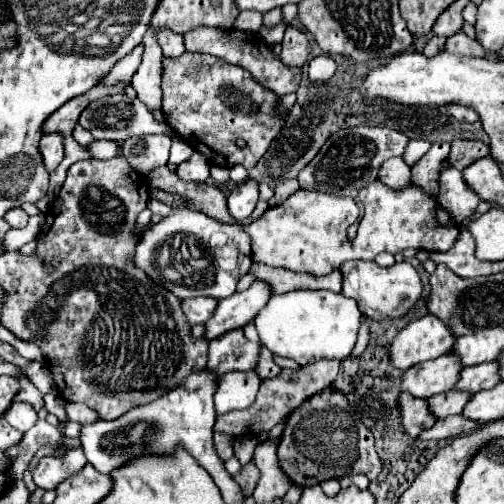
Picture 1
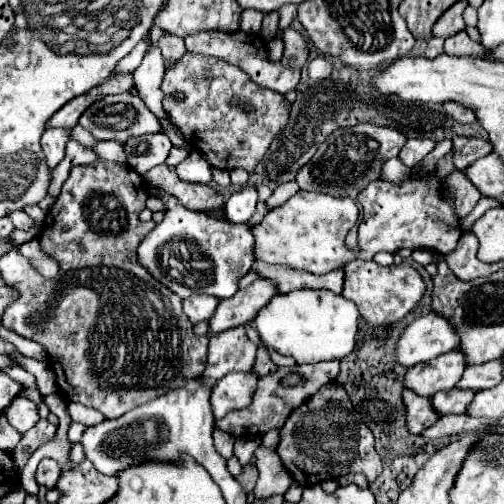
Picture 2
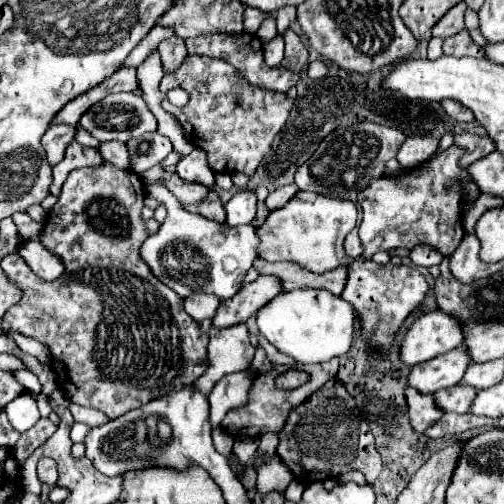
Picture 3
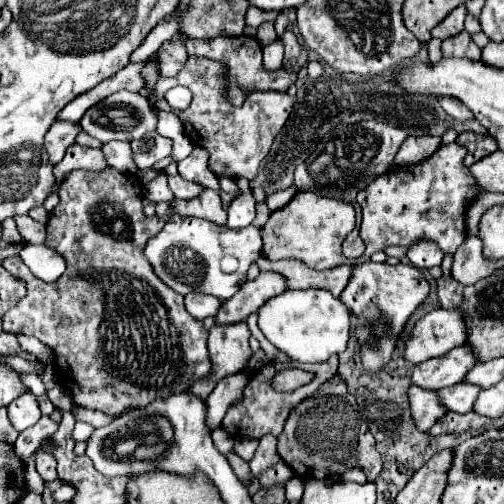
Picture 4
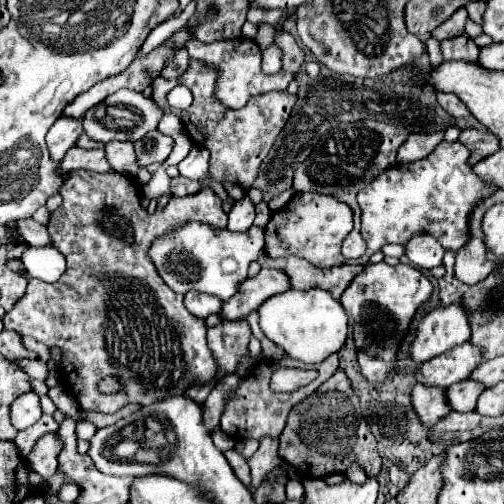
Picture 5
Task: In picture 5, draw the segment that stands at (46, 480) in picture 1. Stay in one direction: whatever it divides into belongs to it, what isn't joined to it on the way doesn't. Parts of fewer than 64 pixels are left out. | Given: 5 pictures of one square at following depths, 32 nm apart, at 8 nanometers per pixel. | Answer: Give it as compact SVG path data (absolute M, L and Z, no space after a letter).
M46 434L40 438L40 444L36 444L32 456L28 456L34 470L46 480L50 480L56 474L58 450L60 450L60 440L56 438L56 434Z

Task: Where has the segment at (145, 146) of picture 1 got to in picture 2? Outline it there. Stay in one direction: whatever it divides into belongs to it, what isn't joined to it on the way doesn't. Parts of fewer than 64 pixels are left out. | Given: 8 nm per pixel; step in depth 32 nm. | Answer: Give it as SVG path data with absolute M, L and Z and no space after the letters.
M148 134L138 138L128 138L124 142L128 164L138 174L146 174L150 168L164 164L170 148L172 148L172 142L166 134Z

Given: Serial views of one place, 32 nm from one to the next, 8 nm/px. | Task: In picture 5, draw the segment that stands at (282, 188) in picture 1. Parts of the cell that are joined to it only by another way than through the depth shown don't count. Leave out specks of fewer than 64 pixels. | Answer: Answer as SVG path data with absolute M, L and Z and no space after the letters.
M290 188L280 195L273 197L268 202L268 207L273 212L278 211L280 208L284 208L284 206L288 204L288 202L294 197L294 194L296 194L296 192L293 190L293 188Z

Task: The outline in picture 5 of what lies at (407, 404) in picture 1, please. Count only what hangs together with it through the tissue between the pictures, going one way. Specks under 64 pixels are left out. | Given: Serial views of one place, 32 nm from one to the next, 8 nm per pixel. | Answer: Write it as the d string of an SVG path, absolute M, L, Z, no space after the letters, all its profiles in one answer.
M416 384L410 396L412 396L412 408L422 426L426 428L432 428L438 420L442 420L450 412L448 404L444 404L442 388L422 388L422 384Z

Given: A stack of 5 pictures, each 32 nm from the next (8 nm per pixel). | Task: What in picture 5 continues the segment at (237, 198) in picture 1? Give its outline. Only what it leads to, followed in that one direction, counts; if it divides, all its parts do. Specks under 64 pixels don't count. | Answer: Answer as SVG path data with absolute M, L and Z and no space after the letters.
M244 194L240 200L236 200L228 212L228 230L232 232L244 232L254 222L254 204Z

